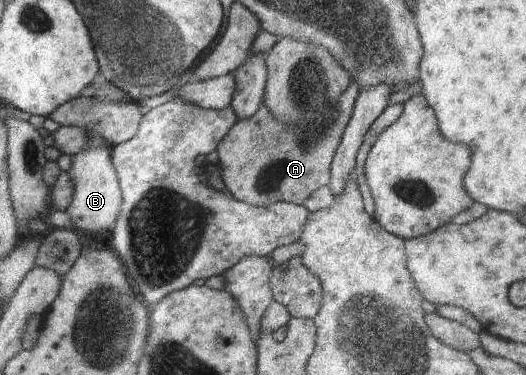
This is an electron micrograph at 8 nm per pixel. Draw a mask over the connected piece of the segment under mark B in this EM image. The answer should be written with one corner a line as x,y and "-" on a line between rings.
95,132
89,133
89,145
72,159
70,177
73,181
73,198
71,204
65,209
72,217
76,231
94,232
104,230
112,231
121,212
121,189
111,162
111,146

